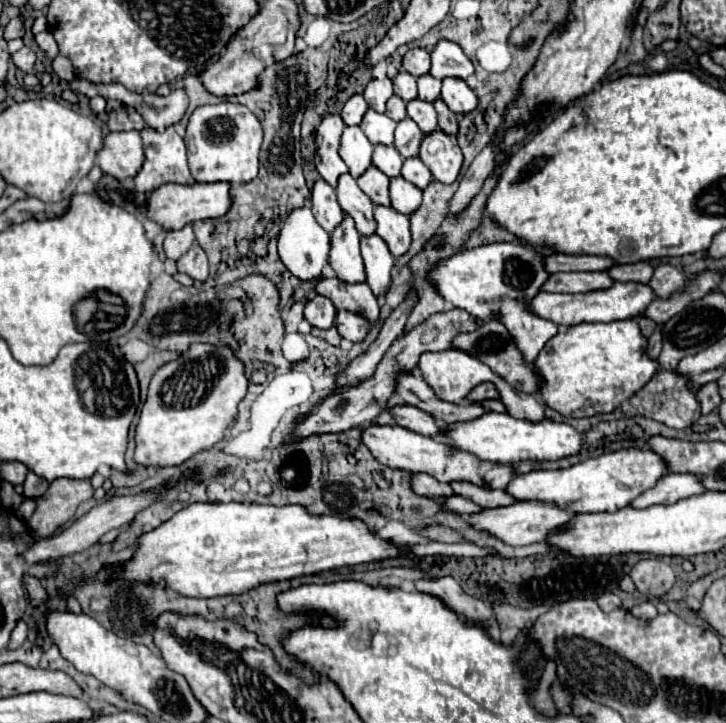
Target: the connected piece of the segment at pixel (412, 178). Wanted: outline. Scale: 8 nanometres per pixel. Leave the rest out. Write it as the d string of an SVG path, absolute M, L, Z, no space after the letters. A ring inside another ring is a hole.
M414 157L414 159L404 159L402 177L404 177L406 181L410 181L412 185L416 185L420 191L424 191L424 189L434 181L430 169L428 169L418 157Z

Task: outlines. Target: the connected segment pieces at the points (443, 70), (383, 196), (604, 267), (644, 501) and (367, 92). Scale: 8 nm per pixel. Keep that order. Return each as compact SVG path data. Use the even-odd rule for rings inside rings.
M440 41L432 51L430 75L436 79L456 77L466 81L470 75L474 75L474 65L456 43Z
M374 165L358 177L358 187L370 197L370 201L374 205L390 205L390 195L388 195L388 183L390 179L384 177L384 173L380 173Z
M556 253L546 257L548 273L556 271L608 271L610 267L618 265L610 257L592 257L592 255L564 255Z
M670 473L668 477L664 477L664 481L660 481L660 485L656 485L656 487L648 489L648 493L642 493L640 497L636 497L636 501L632 501L632 507L644 509L644 507L652 507L652 505L672 505L672 503L678 503L692 495L702 495L704 491L706 491L706 487L700 477L696 477L692 473L686 473L686 475Z
M388 77L382 79L372 79L366 89L364 89L364 99L370 109L384 113L386 111L386 101L392 97L392 81Z

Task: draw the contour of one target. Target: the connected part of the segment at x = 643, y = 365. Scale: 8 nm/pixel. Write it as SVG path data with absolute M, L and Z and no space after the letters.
M636 319L574 325L566 333L558 333L556 337L552 337L552 341L544 345L544 349L534 361L536 369L544 373L544 393L540 393L540 397L548 407L556 409L564 417L592 417L598 413L610 413L654 377L658 361L648 357L646 347L648 339L642 335Z

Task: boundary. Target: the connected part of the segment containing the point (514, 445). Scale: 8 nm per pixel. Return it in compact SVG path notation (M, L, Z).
M486 413L474 421L456 423L446 431L446 437L456 445L456 449L464 449L482 461L496 463L520 463L520 461L558 461L562 457L570 457L580 453L584 445L584 433L568 423L558 423L552 419L542 421L526 421L516 419L508 413Z

